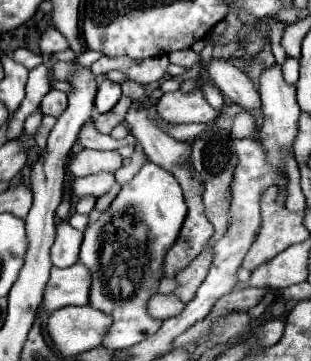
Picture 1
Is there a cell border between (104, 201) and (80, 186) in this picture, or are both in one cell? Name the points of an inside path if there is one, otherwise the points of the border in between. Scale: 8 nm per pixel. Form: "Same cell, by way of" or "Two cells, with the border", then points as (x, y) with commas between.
Two cells, with the border (97, 197), (105, 195), (116, 182)

